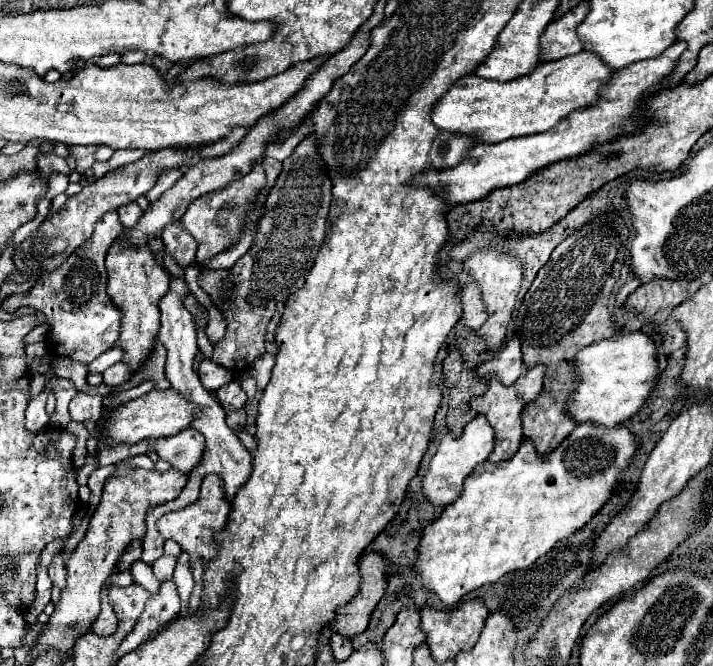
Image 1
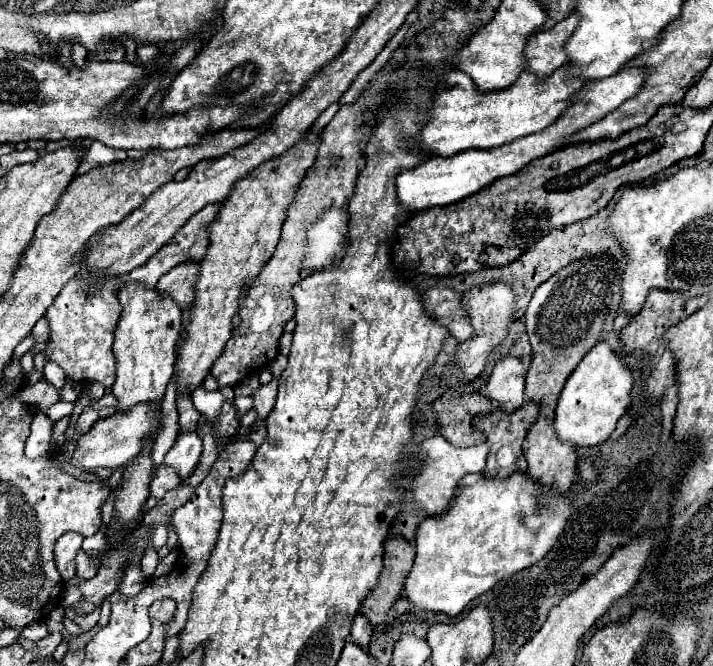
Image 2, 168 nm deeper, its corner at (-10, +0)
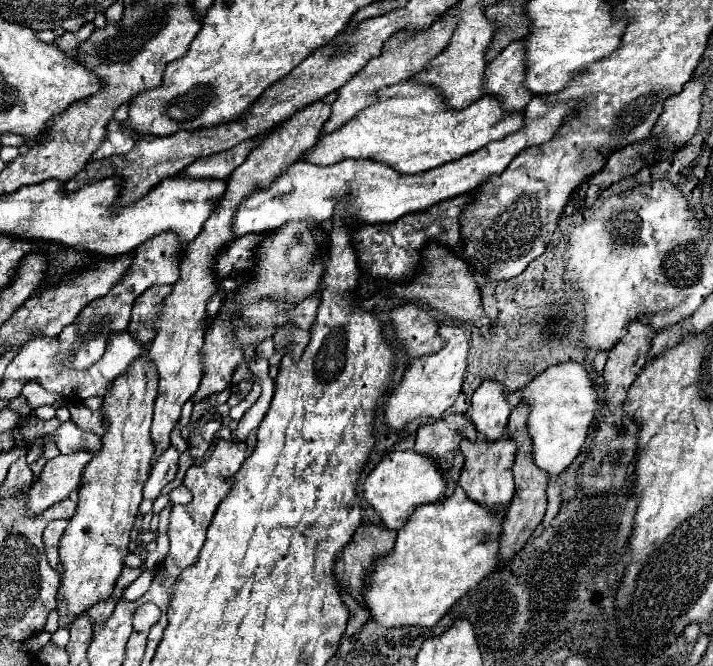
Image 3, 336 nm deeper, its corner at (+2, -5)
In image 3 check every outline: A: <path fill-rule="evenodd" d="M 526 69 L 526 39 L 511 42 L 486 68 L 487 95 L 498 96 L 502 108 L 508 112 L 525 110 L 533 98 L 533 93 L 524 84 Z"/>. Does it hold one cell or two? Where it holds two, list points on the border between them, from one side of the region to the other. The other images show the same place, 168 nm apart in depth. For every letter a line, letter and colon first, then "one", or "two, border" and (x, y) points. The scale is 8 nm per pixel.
A: one

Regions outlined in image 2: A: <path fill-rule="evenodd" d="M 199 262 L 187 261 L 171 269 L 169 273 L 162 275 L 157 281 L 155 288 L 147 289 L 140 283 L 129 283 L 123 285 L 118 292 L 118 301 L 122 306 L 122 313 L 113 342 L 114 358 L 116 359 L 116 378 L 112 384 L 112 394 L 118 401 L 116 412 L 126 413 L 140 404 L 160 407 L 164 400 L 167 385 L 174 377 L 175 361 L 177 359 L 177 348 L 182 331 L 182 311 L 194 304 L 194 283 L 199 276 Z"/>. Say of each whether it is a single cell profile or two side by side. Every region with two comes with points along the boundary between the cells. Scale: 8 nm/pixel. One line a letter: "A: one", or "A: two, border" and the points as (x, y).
A: two, border (155, 288), (156, 291), (168, 296), (181, 309)

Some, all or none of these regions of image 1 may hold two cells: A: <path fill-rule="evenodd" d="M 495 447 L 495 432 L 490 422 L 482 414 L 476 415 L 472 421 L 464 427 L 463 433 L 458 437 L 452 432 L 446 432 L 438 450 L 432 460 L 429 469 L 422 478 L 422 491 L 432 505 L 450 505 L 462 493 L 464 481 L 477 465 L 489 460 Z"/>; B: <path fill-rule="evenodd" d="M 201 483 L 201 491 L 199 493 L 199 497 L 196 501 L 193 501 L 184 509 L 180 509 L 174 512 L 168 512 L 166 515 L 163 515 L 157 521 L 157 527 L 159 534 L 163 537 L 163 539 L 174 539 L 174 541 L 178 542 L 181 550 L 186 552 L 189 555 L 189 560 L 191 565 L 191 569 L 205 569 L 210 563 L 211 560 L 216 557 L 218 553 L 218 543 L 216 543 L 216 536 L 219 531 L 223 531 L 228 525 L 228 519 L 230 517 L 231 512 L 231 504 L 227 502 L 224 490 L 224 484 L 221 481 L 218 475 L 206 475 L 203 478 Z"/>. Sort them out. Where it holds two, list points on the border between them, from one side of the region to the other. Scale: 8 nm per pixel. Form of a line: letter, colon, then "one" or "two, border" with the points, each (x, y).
A: one
B: one

